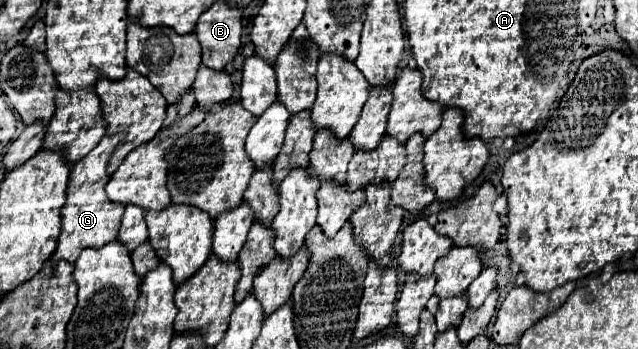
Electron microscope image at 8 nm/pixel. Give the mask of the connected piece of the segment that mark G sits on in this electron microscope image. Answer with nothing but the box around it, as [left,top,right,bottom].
[53,131,125,263]

